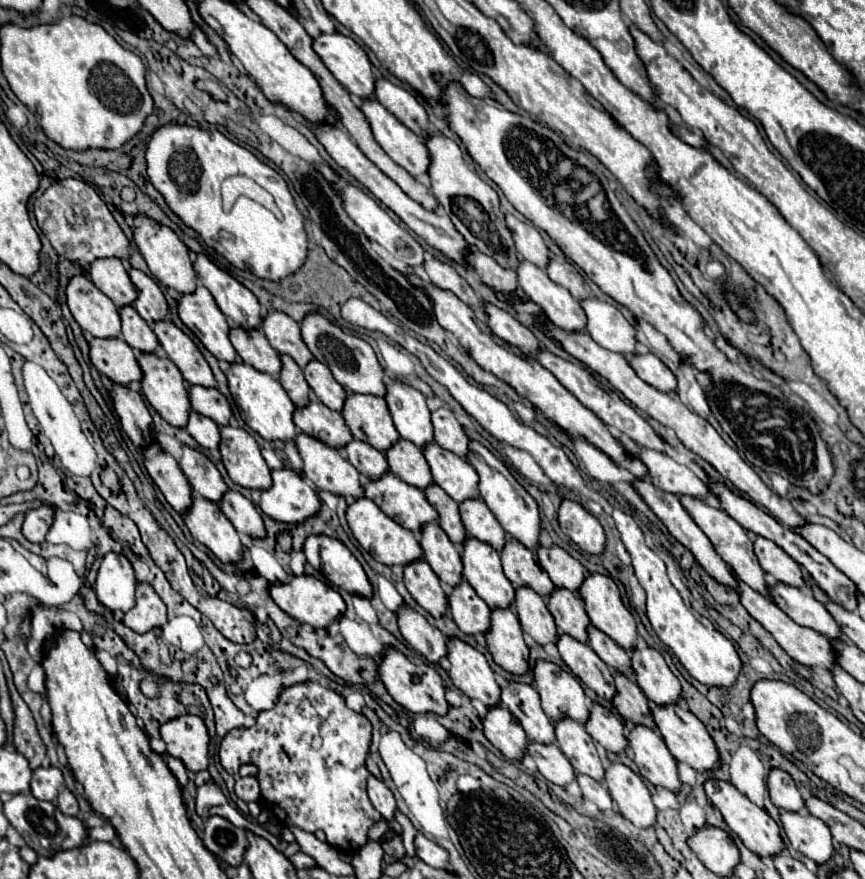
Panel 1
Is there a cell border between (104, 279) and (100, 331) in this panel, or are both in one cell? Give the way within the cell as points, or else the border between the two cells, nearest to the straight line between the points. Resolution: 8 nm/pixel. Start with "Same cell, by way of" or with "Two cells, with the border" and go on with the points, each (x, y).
Two cells, with the border (86, 275), (99, 291), (105, 293), (113, 301), (115, 307), (119, 310)

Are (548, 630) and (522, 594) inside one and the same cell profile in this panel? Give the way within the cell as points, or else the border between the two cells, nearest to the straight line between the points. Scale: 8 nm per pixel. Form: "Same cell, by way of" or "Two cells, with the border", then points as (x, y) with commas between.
Same cell, by way of (536, 614)

